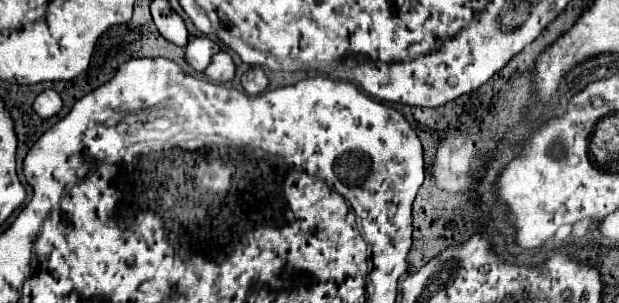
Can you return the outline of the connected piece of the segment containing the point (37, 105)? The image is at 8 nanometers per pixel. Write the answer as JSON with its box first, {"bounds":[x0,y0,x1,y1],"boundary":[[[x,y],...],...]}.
{"bounds":[34,90,62,118],"boundary":[[[44,90],[34,100],[34,112],[40,118],[52,118],[52,116],[56,116],[60,112],[60,108],[62,108],[62,100],[54,90]]]}

